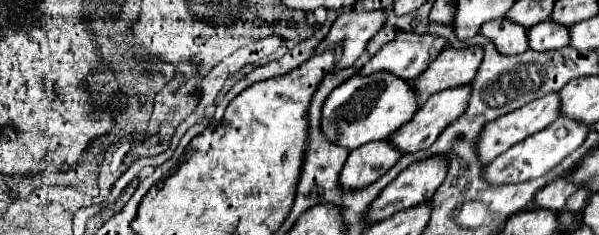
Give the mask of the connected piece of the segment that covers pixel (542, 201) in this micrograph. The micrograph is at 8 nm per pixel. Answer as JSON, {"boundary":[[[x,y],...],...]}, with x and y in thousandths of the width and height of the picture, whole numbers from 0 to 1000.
{"boundary":[[[935,753],[935,762],[915,779],[908,804],[902,804],[891,838],[891,864],[895,864],[895,881],[905,881],[905,889],[938,898],[945,847],[958,821],[958,804],[965,804],[965,796],[955,787],[952,770],[945,770],[945,753]]]}

